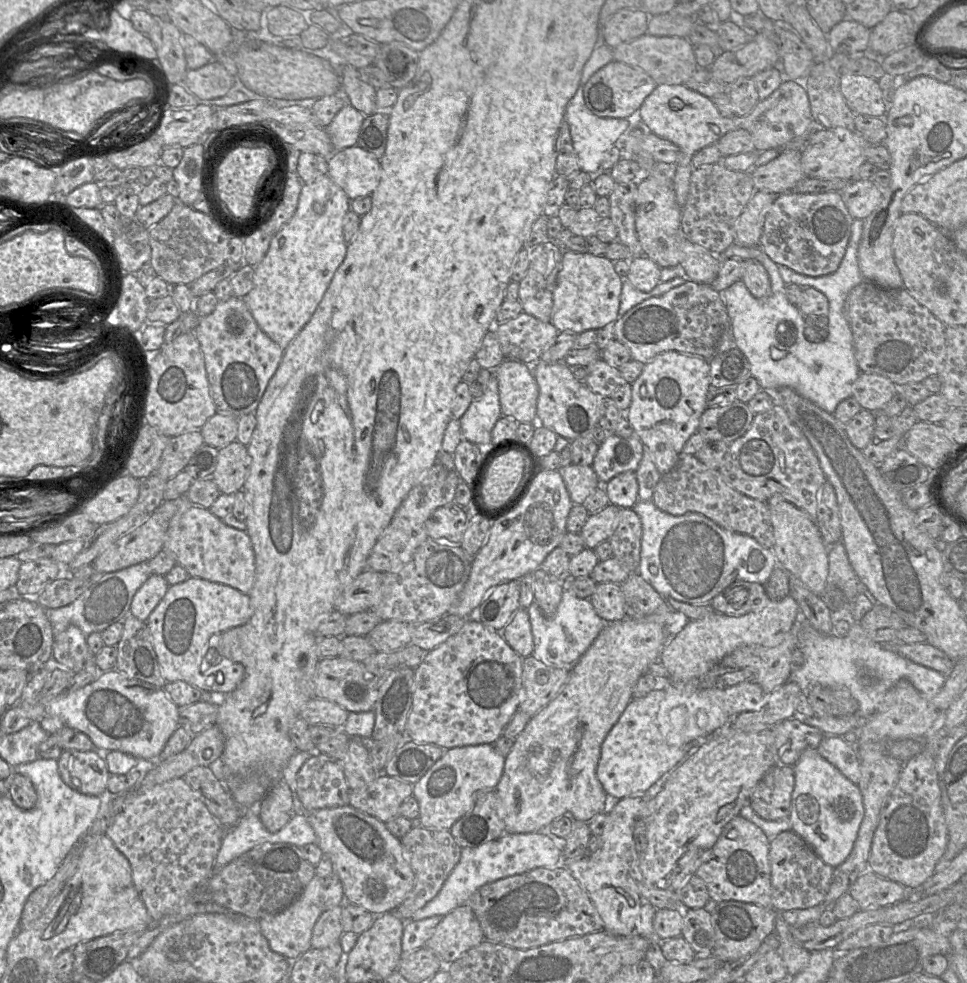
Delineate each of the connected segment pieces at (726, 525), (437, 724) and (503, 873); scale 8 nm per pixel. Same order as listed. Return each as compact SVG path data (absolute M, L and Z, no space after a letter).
M682 455L677 464L661 476L652 502L657 508L673 516L700 513L724 529L753 537L767 549L773 549L775 544L767 502L739 493L723 479L718 469L706 466L695 455Z
M467 619L458 633L426 653L421 664L414 670L413 704L406 723L407 738L418 744L431 744L443 749L494 745L519 710L523 659L506 642L500 631L490 629L477 619Z
M505 833L498 839L483 845L462 848L458 864L449 874L439 893L405 923L401 944L403 956L425 946L441 919L457 907L466 904L483 885L538 867L557 868L563 866L564 840L566 839L556 838L553 840L542 833Z

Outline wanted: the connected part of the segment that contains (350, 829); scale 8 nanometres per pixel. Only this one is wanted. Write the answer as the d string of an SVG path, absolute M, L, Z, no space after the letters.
M350 805L307 810L303 814L312 826L317 844L332 861L342 882L344 903L361 906L375 916L394 912L415 885L415 874L407 861L401 840L379 819Z

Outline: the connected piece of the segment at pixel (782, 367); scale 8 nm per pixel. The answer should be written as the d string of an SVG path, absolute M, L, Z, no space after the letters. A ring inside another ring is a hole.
M854 219L849 242L839 267L834 272L822 276L800 274L785 265L777 264L760 245L742 246L734 242L721 254L716 254L721 259L758 260L768 272L771 284L769 296L754 297L741 280L720 293L729 317L734 345L747 357L751 376L757 380L761 390L765 390L769 395L770 391L789 387L832 414L842 400L852 396L853 385L861 372L854 355L852 331L845 317L845 301L849 292L864 281L858 264L858 247L862 231L863 220ZM788 283L798 284L802 288L813 287L825 294L829 301L829 335L826 340L809 342L805 339L804 315L785 294L785 285Z

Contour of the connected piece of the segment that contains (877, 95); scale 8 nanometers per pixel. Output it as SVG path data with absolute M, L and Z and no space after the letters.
M840 75L841 92L856 115L885 118L885 104L877 80L863 75Z

